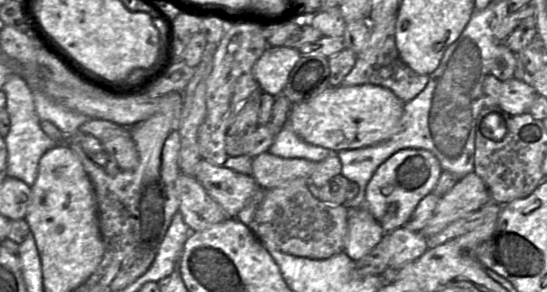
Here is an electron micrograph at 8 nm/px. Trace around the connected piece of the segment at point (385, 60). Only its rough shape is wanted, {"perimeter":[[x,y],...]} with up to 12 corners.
{"perimeter":[[397,16],[370,36],[340,86],[372,84],[404,103],[429,75],[402,61],[395,42]]}

